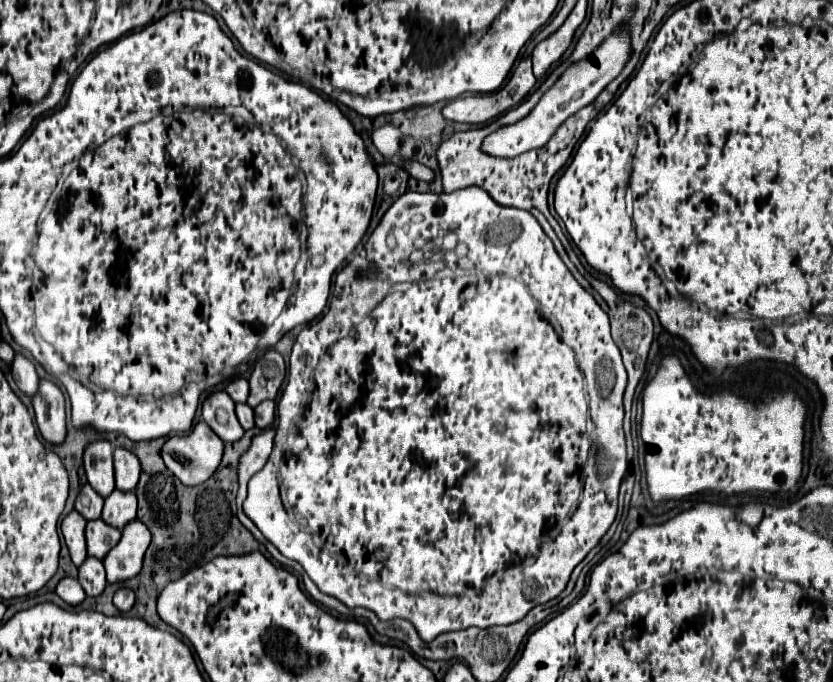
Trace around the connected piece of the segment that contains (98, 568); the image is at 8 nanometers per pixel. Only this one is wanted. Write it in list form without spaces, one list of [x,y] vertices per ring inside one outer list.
[[[88,557],[84,561],[84,565],[80,567],[80,575],[78,581],[84,589],[84,593],[88,597],[98,597],[104,589],[106,589],[106,573],[104,573],[104,565],[92,557]]]

